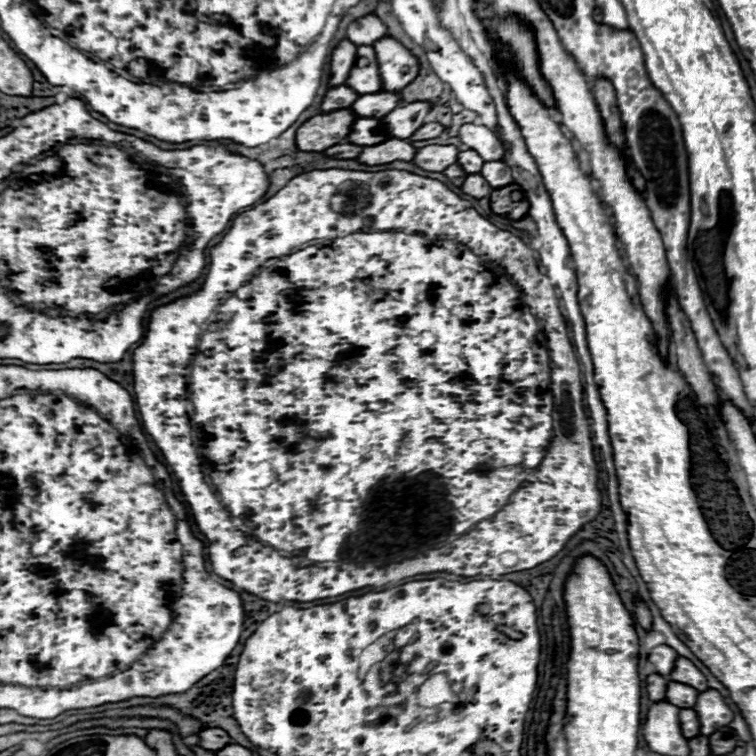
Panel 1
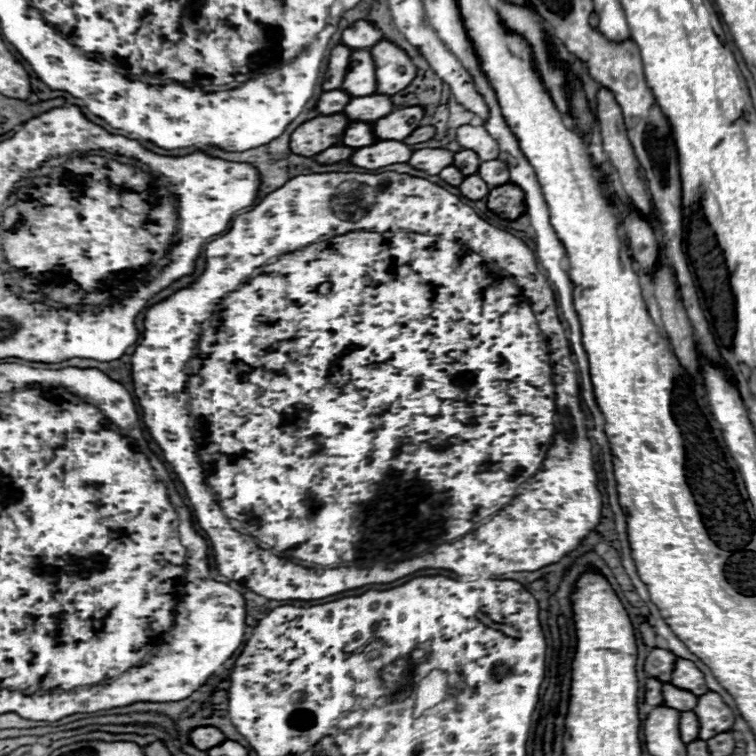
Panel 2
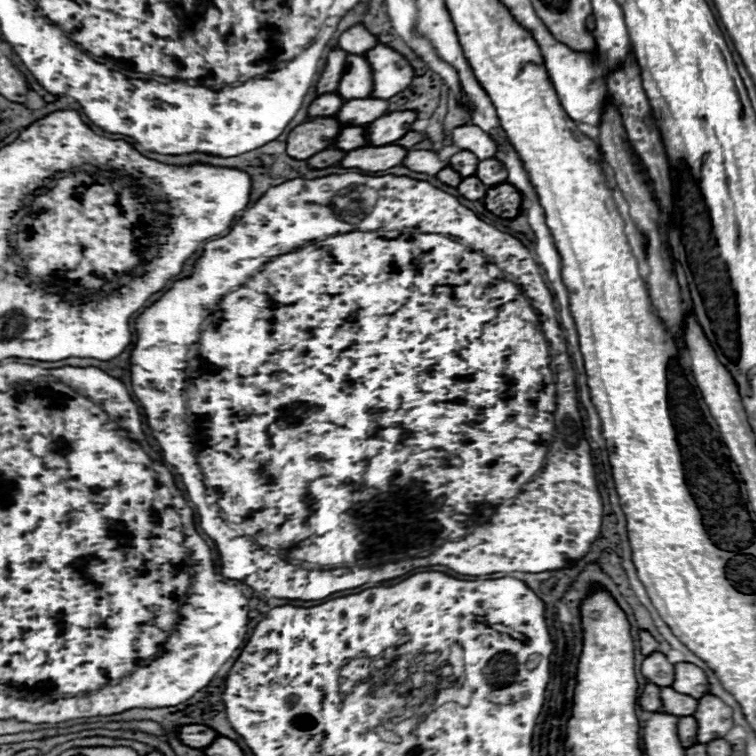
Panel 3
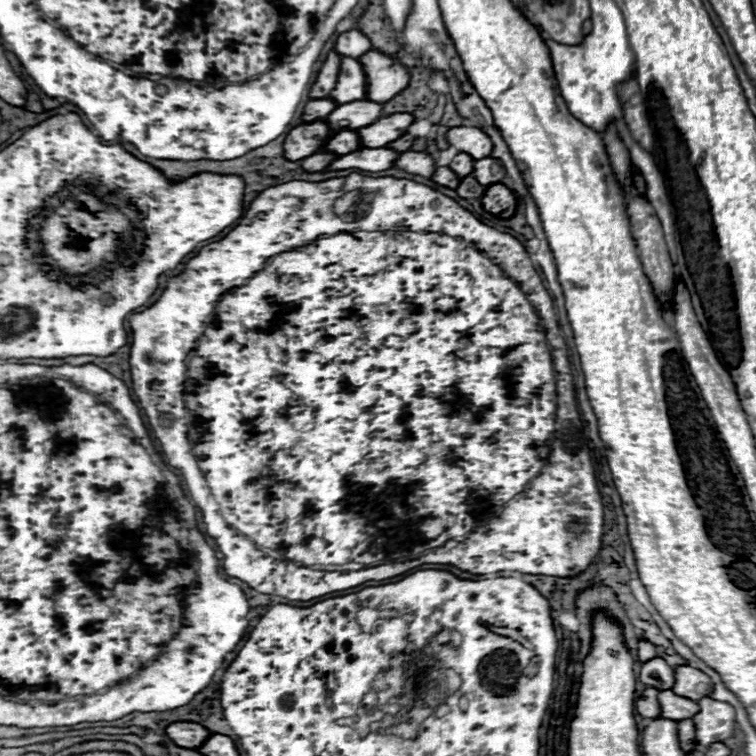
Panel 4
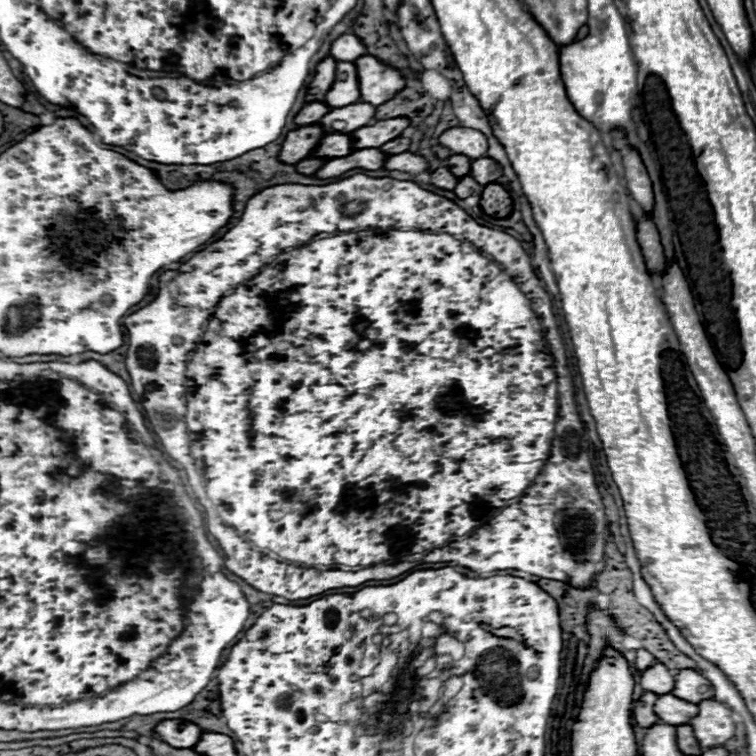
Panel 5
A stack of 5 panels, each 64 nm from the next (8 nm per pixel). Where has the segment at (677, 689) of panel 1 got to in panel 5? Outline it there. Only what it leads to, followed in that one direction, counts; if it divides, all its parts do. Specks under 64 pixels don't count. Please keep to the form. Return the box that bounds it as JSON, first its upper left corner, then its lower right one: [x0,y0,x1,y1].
[654,694,698,726]

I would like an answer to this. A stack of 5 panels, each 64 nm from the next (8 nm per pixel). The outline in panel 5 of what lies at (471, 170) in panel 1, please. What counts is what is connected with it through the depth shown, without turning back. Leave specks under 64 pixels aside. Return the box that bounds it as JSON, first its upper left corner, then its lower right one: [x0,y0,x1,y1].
[448,154,472,178]

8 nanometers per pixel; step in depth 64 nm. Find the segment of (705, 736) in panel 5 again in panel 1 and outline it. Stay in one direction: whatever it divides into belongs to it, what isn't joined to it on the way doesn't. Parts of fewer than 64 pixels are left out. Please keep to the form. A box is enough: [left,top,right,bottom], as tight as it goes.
[694,688,734,736]

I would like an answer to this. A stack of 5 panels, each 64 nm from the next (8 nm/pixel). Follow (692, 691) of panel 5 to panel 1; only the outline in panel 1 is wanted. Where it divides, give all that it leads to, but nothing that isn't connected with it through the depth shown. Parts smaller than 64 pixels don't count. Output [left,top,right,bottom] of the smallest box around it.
[668,656,708,692]

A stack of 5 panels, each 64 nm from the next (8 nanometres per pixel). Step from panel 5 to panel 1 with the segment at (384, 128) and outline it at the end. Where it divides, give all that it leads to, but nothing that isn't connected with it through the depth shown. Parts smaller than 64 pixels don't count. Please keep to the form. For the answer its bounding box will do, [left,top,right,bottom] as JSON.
[382,102,432,138]

